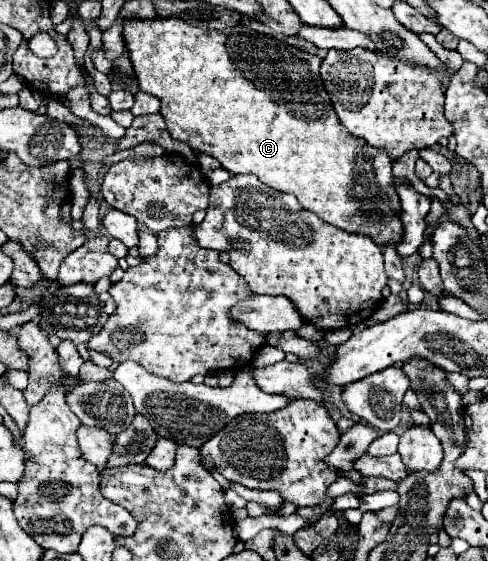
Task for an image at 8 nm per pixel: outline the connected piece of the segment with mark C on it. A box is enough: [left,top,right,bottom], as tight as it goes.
[125,18,403,248]

